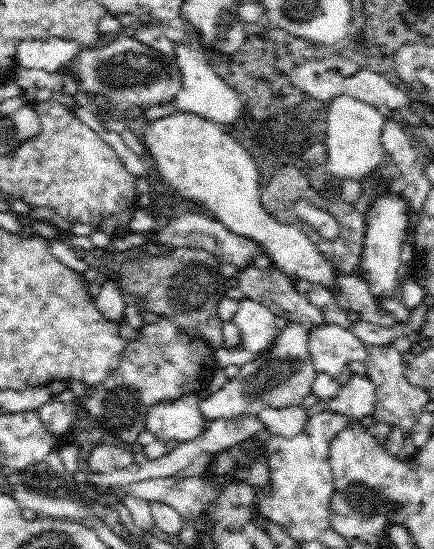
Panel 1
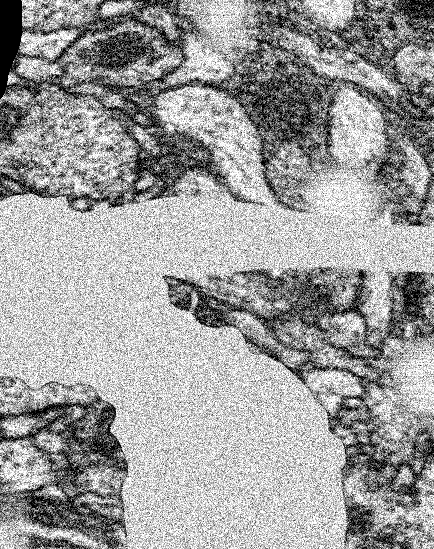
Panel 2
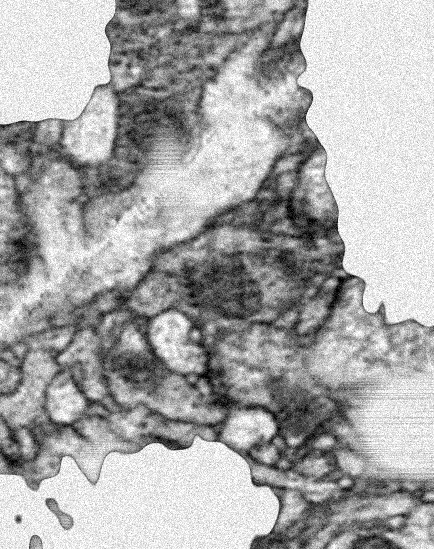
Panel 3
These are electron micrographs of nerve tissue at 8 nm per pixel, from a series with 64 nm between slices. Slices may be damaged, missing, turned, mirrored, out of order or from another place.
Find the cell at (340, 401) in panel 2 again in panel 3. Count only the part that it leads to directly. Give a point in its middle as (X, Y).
(83, 348)

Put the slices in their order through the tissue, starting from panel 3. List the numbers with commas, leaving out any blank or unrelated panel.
3, 1, 2

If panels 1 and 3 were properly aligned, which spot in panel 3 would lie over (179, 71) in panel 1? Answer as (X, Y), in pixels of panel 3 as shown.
(264, 66)

